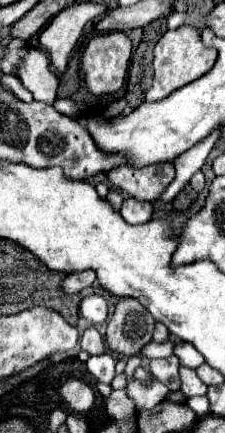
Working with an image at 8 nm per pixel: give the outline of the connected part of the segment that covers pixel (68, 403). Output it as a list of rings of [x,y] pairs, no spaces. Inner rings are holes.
[[[71,378],[60,386],[64,407],[70,413],[88,413],[94,407],[94,389],[83,380]]]

